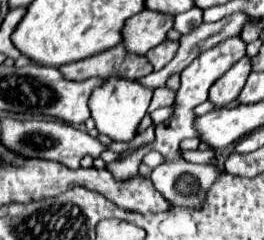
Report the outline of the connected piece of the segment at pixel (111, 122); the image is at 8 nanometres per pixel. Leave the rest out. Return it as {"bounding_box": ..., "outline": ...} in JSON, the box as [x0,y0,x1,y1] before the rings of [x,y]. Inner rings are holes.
{"bounding_box":[90,77,152,143],"outline":[[[112,77],[106,79],[104,87],[98,87],[90,97],[90,113],[96,121],[98,133],[110,137],[114,143],[130,143],[138,135],[138,125],[148,113],[148,105],[152,99],[152,89],[140,87],[134,81]]]}

